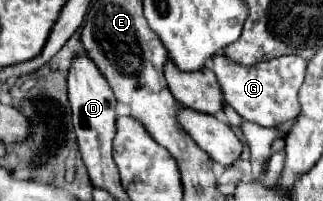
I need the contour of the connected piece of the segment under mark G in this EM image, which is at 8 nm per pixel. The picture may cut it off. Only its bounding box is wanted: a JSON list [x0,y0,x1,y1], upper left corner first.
[211,54,307,128]

